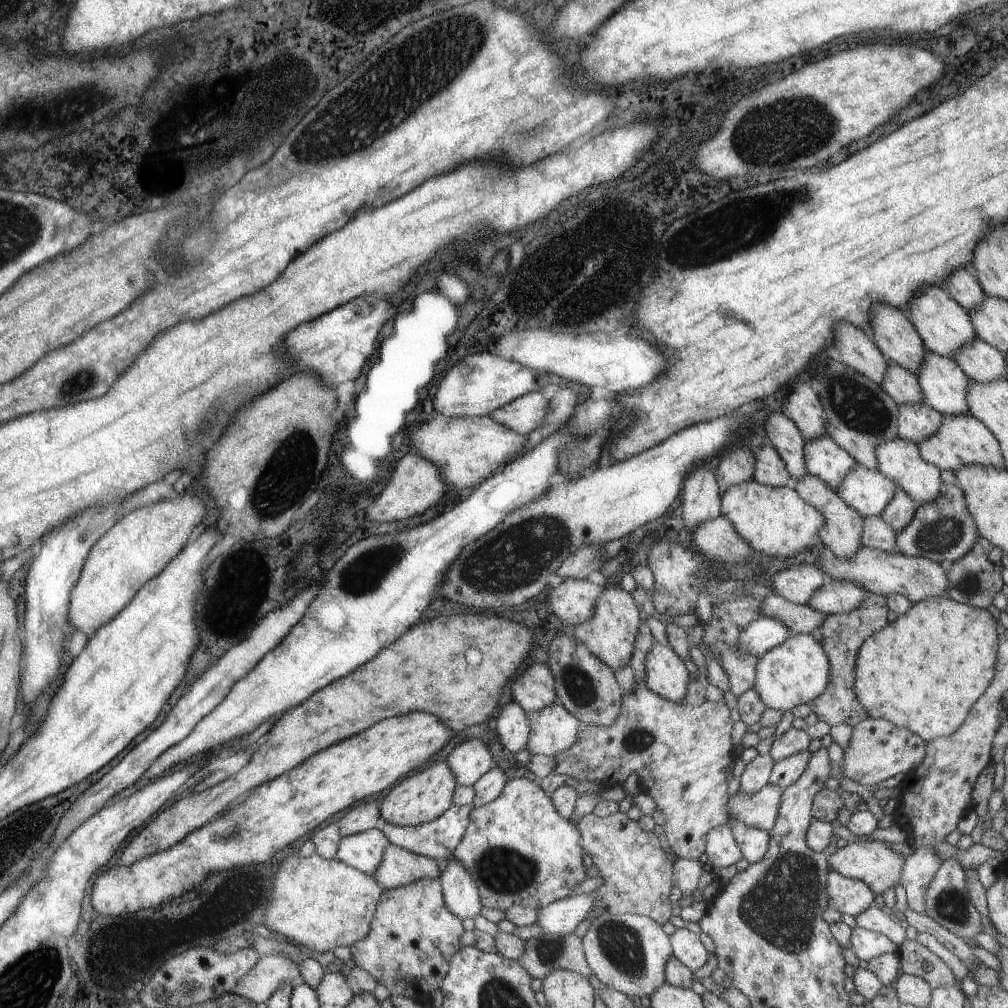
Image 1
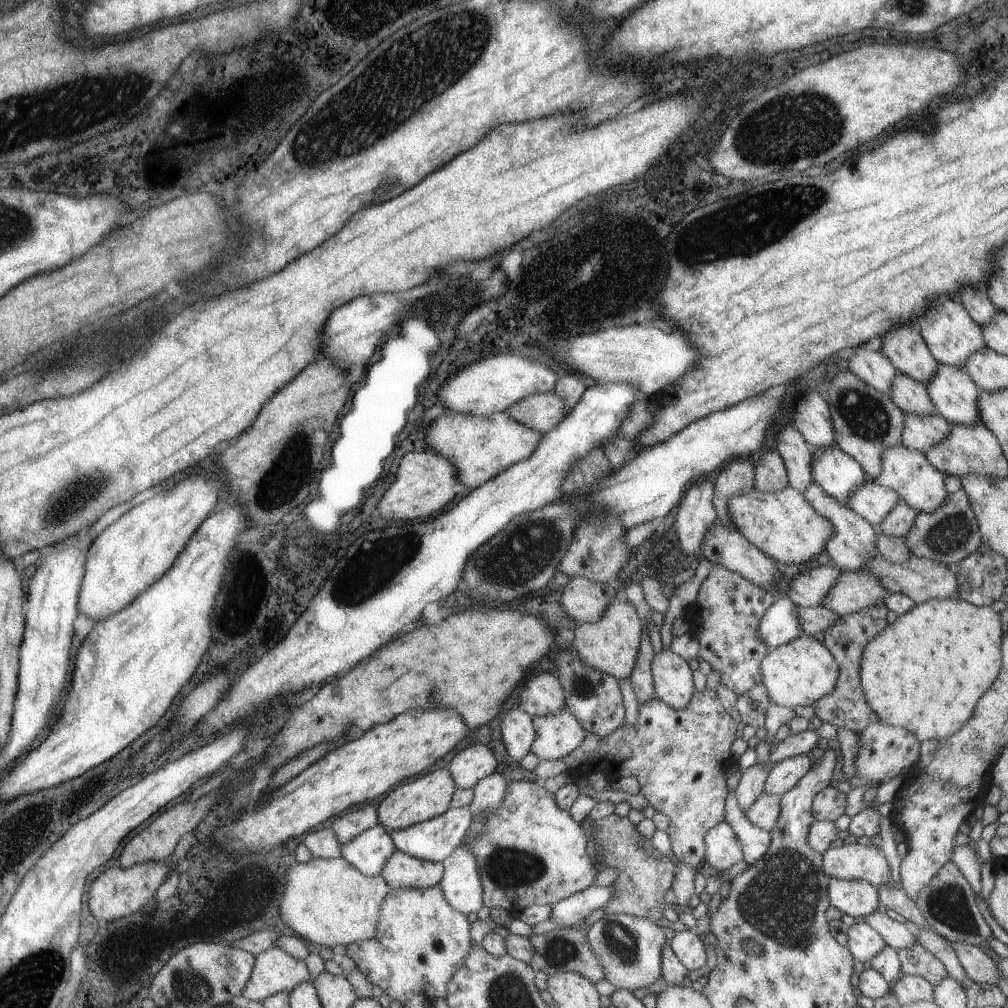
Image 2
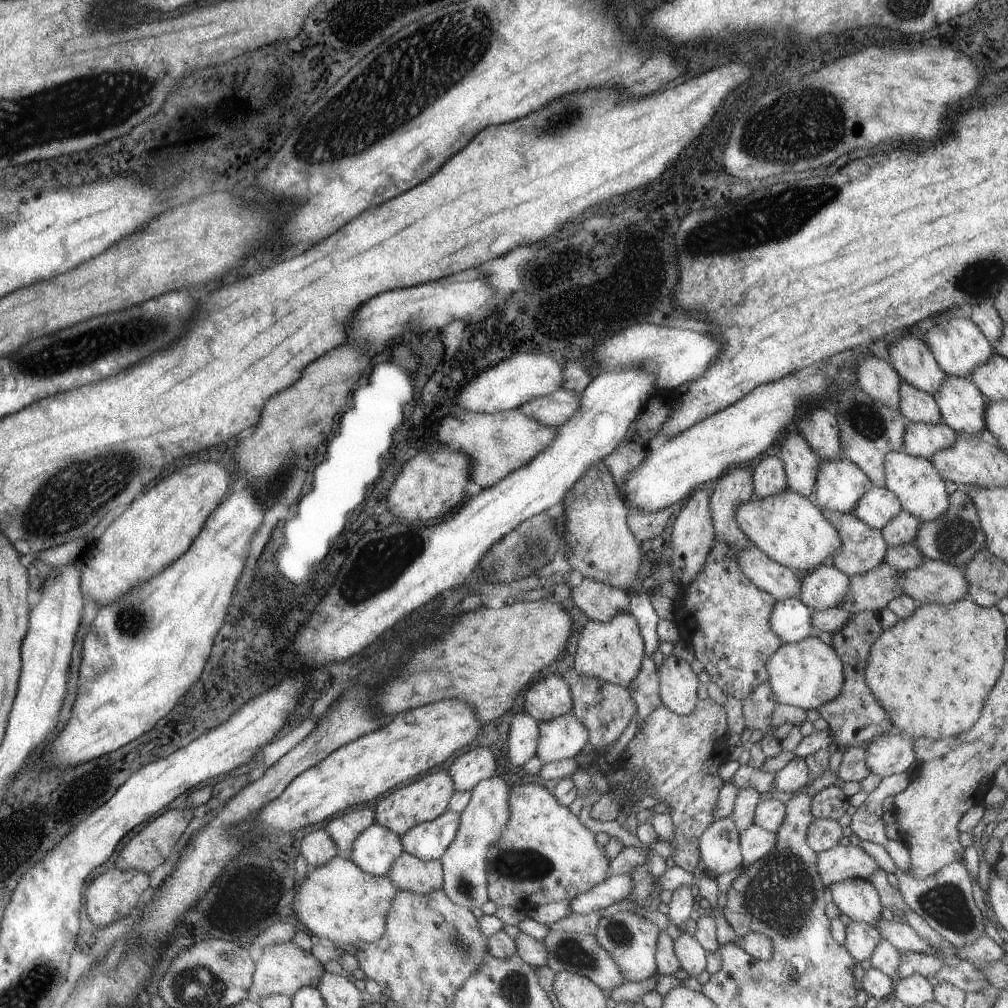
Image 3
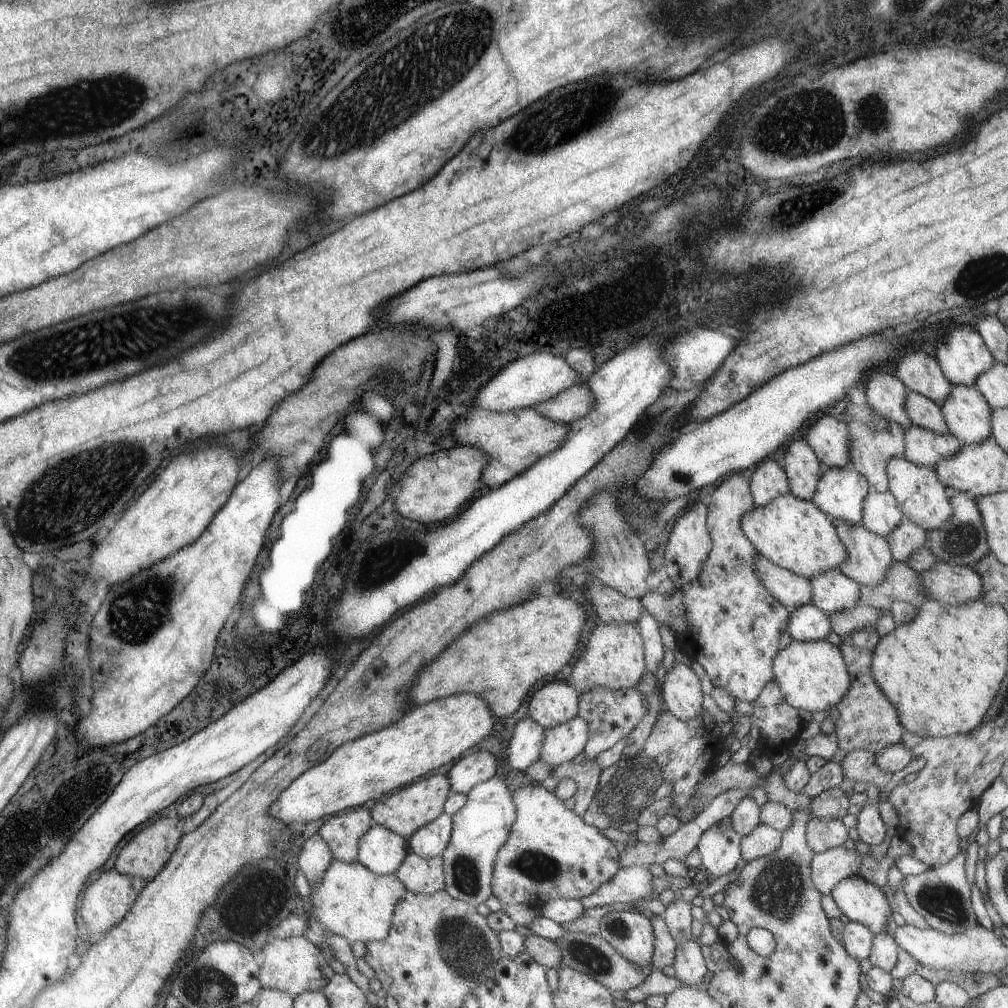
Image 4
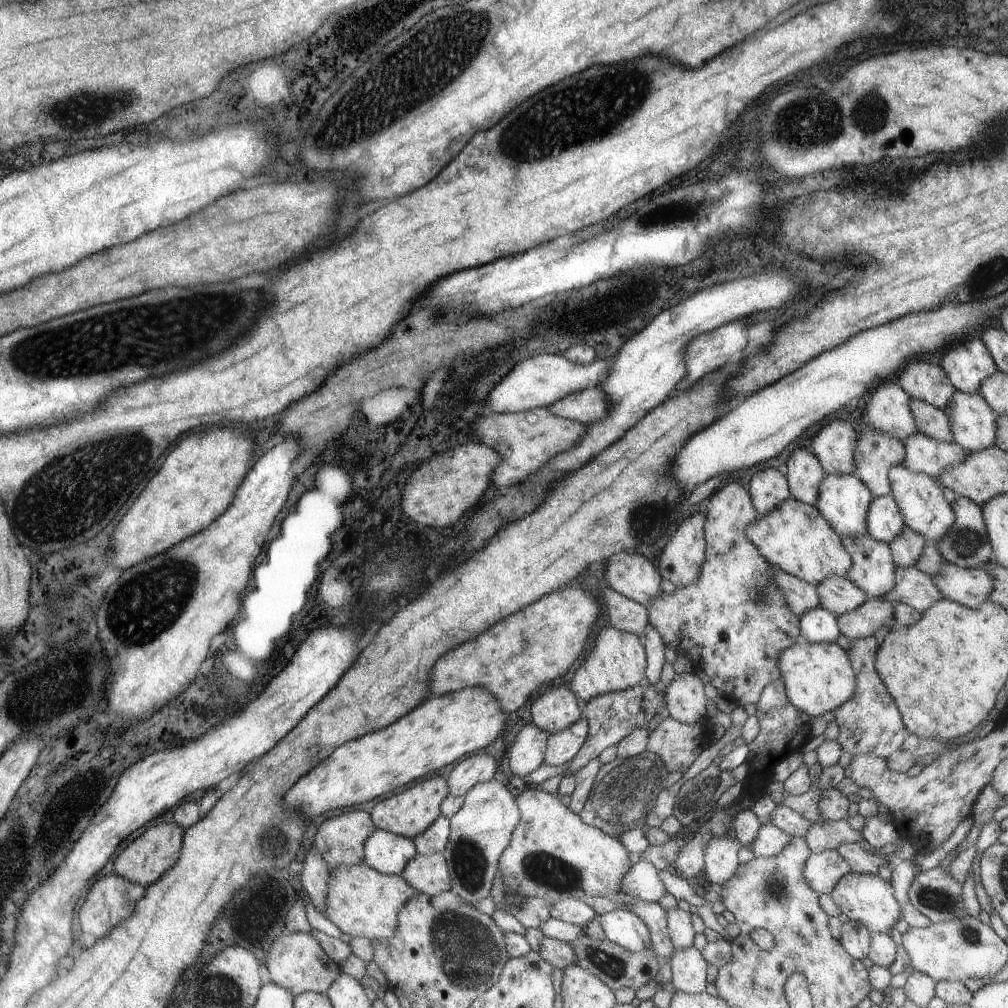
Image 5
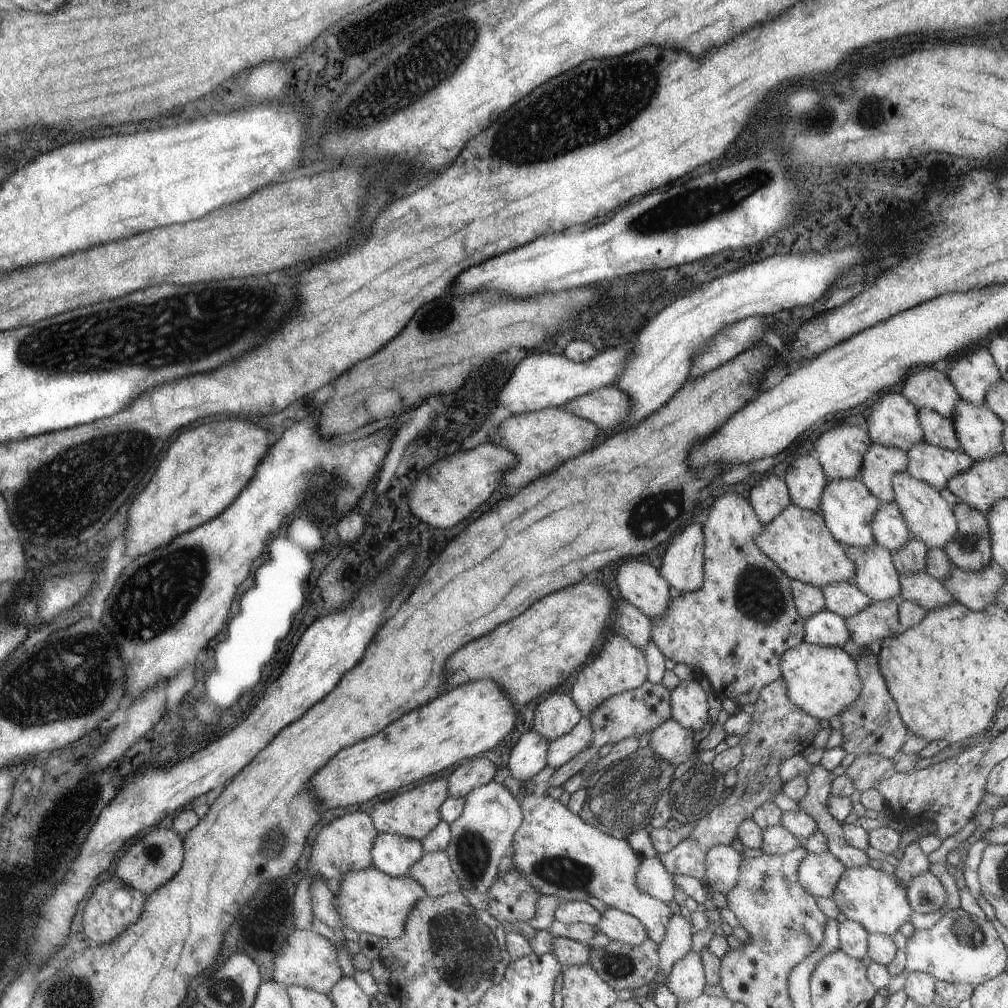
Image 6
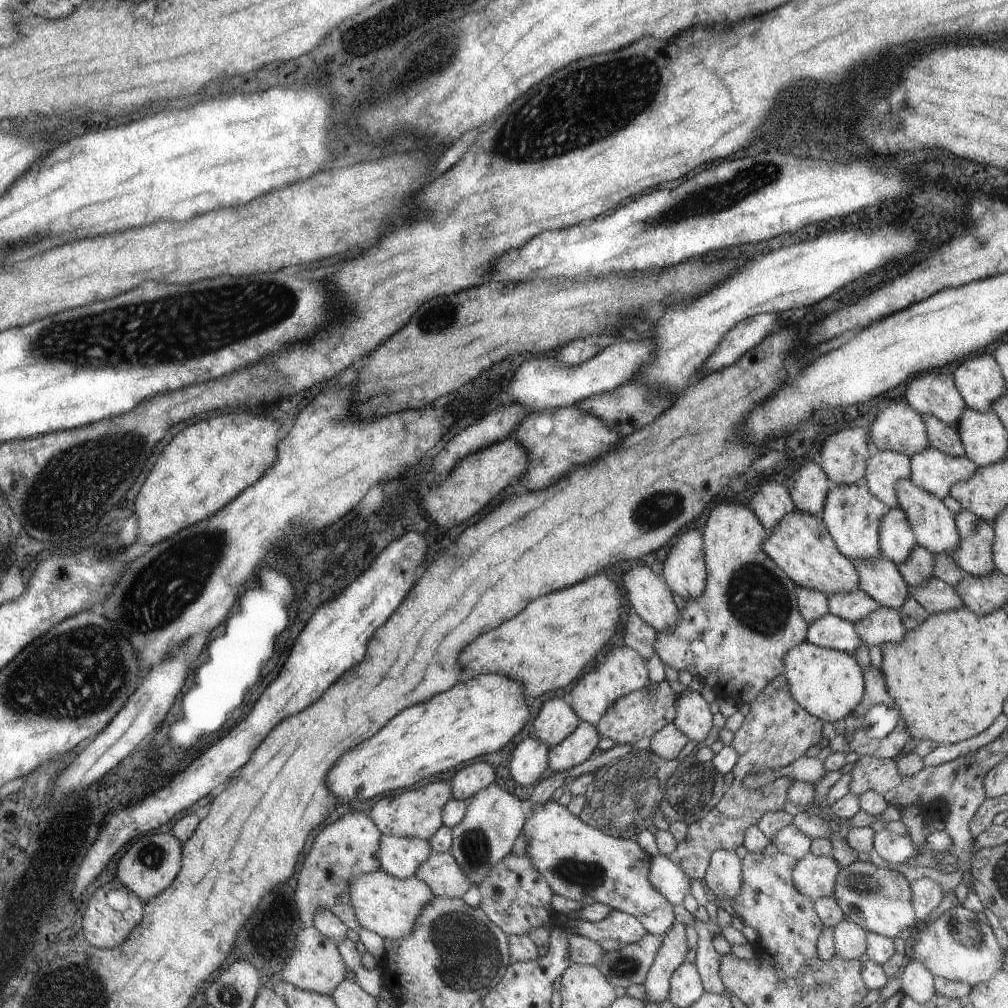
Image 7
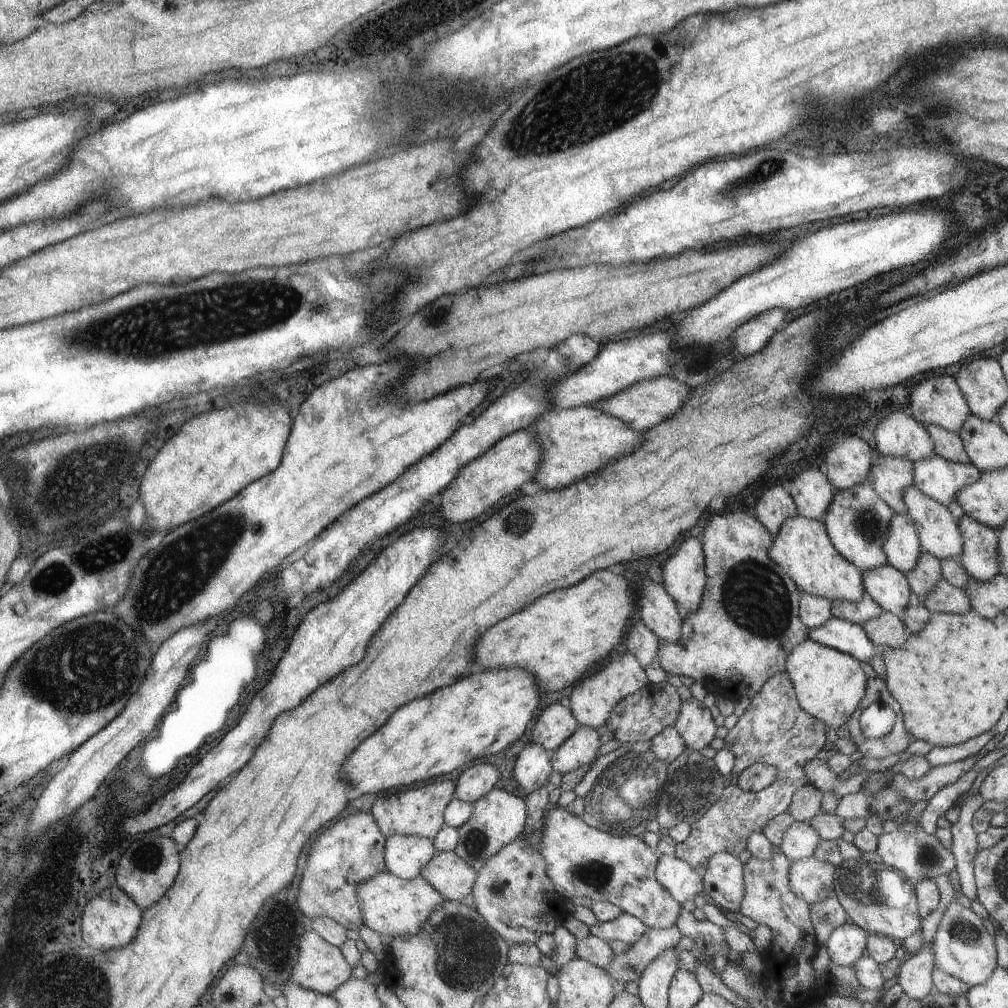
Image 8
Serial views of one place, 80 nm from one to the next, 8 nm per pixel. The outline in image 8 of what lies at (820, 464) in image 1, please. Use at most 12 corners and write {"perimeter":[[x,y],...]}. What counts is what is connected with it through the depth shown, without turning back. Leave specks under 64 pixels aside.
{"perimeter":[[869,481],[834,491],[821,521],[861,572],[886,563],[894,512]]}

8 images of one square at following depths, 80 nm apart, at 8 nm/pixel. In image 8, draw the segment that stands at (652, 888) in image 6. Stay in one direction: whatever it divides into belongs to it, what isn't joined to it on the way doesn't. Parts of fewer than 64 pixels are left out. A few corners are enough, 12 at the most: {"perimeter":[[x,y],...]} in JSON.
{"perimeter":[[673,855],[658,856],[654,877],[680,905],[702,876]]}

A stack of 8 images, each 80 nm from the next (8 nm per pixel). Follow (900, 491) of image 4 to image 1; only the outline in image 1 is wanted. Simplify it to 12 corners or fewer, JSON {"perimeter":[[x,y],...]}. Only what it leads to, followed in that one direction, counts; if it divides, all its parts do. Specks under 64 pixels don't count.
{"perimeter":[[915,443],[879,444],[877,469],[917,506],[937,498],[940,469]]}

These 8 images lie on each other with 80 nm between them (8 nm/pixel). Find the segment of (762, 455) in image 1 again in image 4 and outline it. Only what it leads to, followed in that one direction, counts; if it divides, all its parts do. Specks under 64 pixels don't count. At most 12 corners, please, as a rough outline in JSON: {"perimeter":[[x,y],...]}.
{"perimeter":[[758,463],[750,482],[755,506],[790,492],[784,469]]}

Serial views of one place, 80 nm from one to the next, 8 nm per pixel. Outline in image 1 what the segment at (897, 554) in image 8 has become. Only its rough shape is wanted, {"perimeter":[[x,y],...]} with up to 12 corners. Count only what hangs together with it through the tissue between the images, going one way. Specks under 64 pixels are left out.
{"perimeter":[[857,464],[839,498],[861,516],[879,515],[896,485]]}

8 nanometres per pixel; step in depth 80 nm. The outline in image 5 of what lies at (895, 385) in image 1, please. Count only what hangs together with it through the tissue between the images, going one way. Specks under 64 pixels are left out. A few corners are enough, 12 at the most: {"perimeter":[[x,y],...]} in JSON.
{"perimeter":[[910,397],[917,430],[951,442],[949,418],[942,409]]}

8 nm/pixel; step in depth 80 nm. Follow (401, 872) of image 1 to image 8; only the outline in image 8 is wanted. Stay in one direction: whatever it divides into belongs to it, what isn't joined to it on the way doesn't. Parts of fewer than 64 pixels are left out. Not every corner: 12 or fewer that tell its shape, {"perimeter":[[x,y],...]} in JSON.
{"perimeter":[[435,851],[419,875],[461,901],[476,872],[455,851]]}

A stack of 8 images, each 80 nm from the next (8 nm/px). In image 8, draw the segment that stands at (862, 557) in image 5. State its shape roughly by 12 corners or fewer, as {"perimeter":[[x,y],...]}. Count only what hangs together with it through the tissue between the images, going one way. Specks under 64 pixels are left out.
{"perimeter":[[889,563],[861,572],[865,592],[899,617],[906,574]]}

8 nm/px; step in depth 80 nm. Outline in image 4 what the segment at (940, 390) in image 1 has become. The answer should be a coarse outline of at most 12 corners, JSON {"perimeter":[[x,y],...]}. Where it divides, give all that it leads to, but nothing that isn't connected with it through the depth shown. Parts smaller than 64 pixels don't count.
{"perimeter":[[951,385],[939,405],[962,443],[990,436],[993,410],[974,385]]}

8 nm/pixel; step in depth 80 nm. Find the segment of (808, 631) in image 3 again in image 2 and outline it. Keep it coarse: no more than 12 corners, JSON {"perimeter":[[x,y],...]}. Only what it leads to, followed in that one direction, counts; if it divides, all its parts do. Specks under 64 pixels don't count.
{"perimeter":[[775,600],[756,638],[772,649],[803,634],[797,607]]}

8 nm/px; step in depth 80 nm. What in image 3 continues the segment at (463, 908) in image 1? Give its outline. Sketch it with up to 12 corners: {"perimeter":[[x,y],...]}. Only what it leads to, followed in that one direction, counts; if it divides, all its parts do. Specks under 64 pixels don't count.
{"perimeter":[[499,776],[480,780],[440,856],[459,906],[488,900],[487,852],[510,808]]}

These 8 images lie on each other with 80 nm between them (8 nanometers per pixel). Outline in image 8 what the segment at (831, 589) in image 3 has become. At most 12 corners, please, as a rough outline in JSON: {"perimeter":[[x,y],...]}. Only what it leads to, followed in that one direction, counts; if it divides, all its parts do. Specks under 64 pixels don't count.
{"perimeter":[[867,593],[833,599],[833,617],[858,625],[884,611]]}

